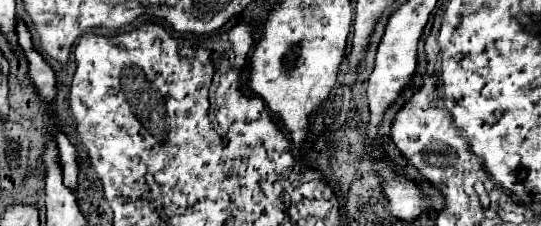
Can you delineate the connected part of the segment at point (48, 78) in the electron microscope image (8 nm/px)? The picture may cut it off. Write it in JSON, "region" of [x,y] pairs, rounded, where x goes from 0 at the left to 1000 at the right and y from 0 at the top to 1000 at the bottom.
{"region":[[[33,97],[33,168],[37,168],[37,204],[55,274],[55,354],[63,363],[70,416],[78,434],[85,434],[89,451],[104,425],[104,354],[100,354],[100,319],[96,301],[81,274],[81,257],[59,212],[59,168],[55,168],[55,142],[48,124],[44,97]]]}

